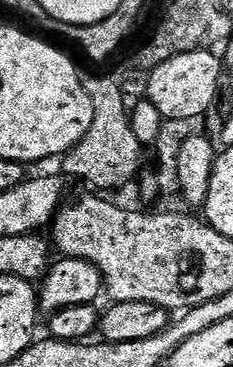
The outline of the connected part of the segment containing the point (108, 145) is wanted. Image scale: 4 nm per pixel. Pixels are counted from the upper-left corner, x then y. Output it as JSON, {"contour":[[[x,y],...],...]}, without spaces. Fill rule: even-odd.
{"contour":[[[89,77],[83,80],[88,97],[92,100],[93,119],[88,134],[60,161],[61,172],[78,177],[104,189],[114,189],[139,176],[144,147],[132,131],[128,104],[124,101],[121,87],[110,77]],[[66,172],[66,173],[65,173]]]}

